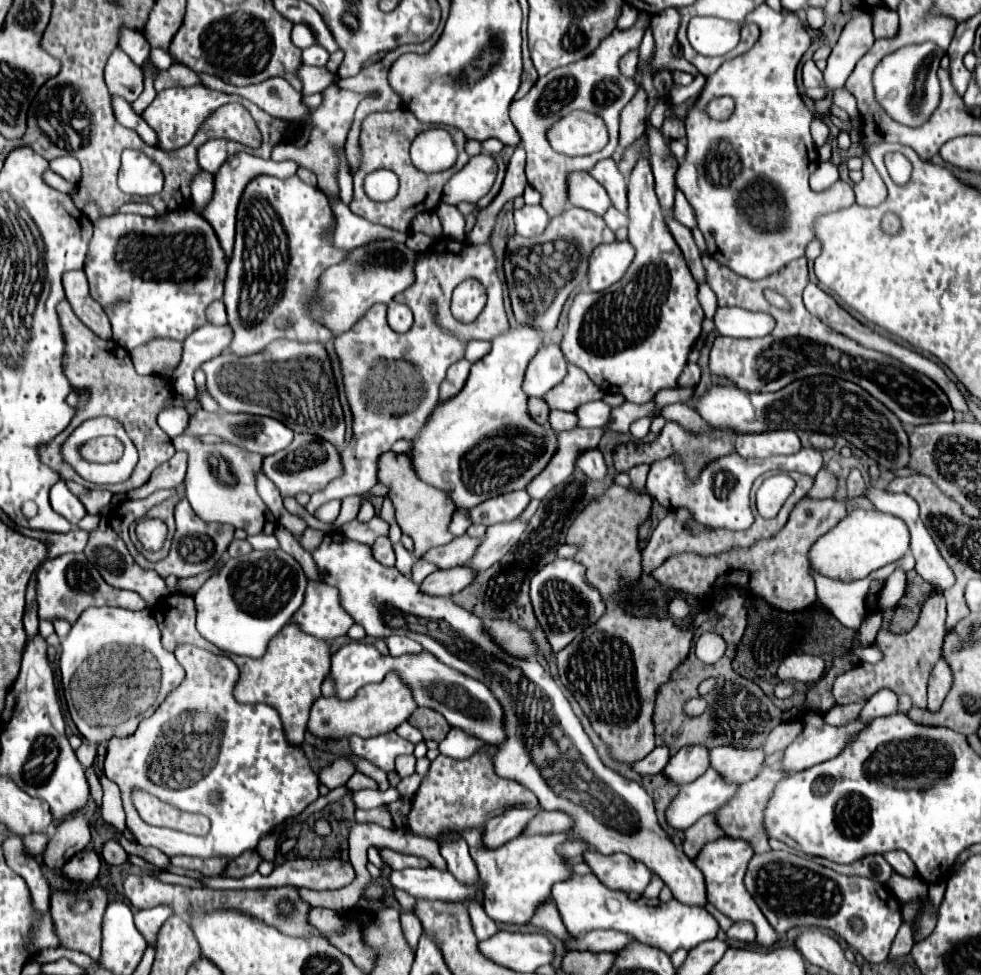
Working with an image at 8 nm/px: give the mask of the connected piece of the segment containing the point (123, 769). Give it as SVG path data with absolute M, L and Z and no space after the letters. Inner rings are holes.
M190 644L178 646L176 652L174 652L174 656L176 656L176 660L182 664L182 668L186 670L186 678L184 678L184 682L182 682L182 684L180 684L180 686L178 686L178 688L164 700L164 704L162 704L162 706L160 706L148 720L144 720L144 722L138 726L138 730L136 730L132 736L126 736L126 738L112 738L112 740L108 742L108 754L106 754L106 760L104 760L104 774L106 774L112 782L116 782L116 784L120 786L122 802L124 802L124 812L126 812L126 826L128 826L128 830L134 834L134 838L136 838L138 844L142 844L142 846L156 846L156 848L160 848L166 856L196 856L196 858L226 856L228 860L234 860L234 858L240 856L242 852L246 852L246 850L254 850L254 848L258 846L258 842L260 842L266 834L270 834L278 824L282 824L286 818L298 816L304 808L308 808L308 806L320 796L320 794L318 794L318 776L316 776L314 770L310 768L310 762L308 762L308 758L306 758L302 746L290 744L290 742L286 740L286 734L284 734L280 716L278 716L278 712L276 712L272 706L268 706L268 704L242 704L242 702L238 702L238 700L234 698L234 684L238 682L238 668L236 668L236 664L234 664L228 656L212 654L212 652L208 652L208 650L202 650L202 648L198 648L198 646L190 646ZM188 720L190 720L190 724L192 724L192 732L190 732L192 748L170 748L170 746L174 746L174 740L176 740L176 726L186 726ZM134 786L138 786L138 788L142 788L142 790L154 794L154 796L160 798L162 802L174 804L174 806L180 808L180 810L188 810L188 812L196 812L196 814L204 814L204 816L208 816L210 822L212 822L210 832L208 832L206 836L188 836L188 834L178 832L178 830L156 828L156 826L146 824L146 822L138 816L136 808L130 804L130 788L134 788ZM214 796L218 798L218 802L212 802Z

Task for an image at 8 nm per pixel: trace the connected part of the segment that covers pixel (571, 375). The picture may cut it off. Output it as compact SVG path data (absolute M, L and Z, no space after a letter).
M570 364L566 378L556 388L552 388L544 398L548 406L554 410L576 412L576 408L582 406L584 402L602 400L604 392L592 384L592 380L588 378L588 374L584 374L584 370Z

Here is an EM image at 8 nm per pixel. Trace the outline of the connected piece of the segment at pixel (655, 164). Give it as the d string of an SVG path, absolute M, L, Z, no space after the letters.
M652 124L646 126L646 134L648 135L648 144L652 150L650 156L650 166L654 172L654 180L656 180L656 196L660 200L660 206L666 214L666 218L672 218L672 208L674 208L674 192L676 192L676 184L674 184L674 174L678 170L678 162L674 158L674 154L668 150L664 136L660 134L660 130L656 130Z

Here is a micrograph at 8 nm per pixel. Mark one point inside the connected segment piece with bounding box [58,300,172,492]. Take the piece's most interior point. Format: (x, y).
(103, 369)

